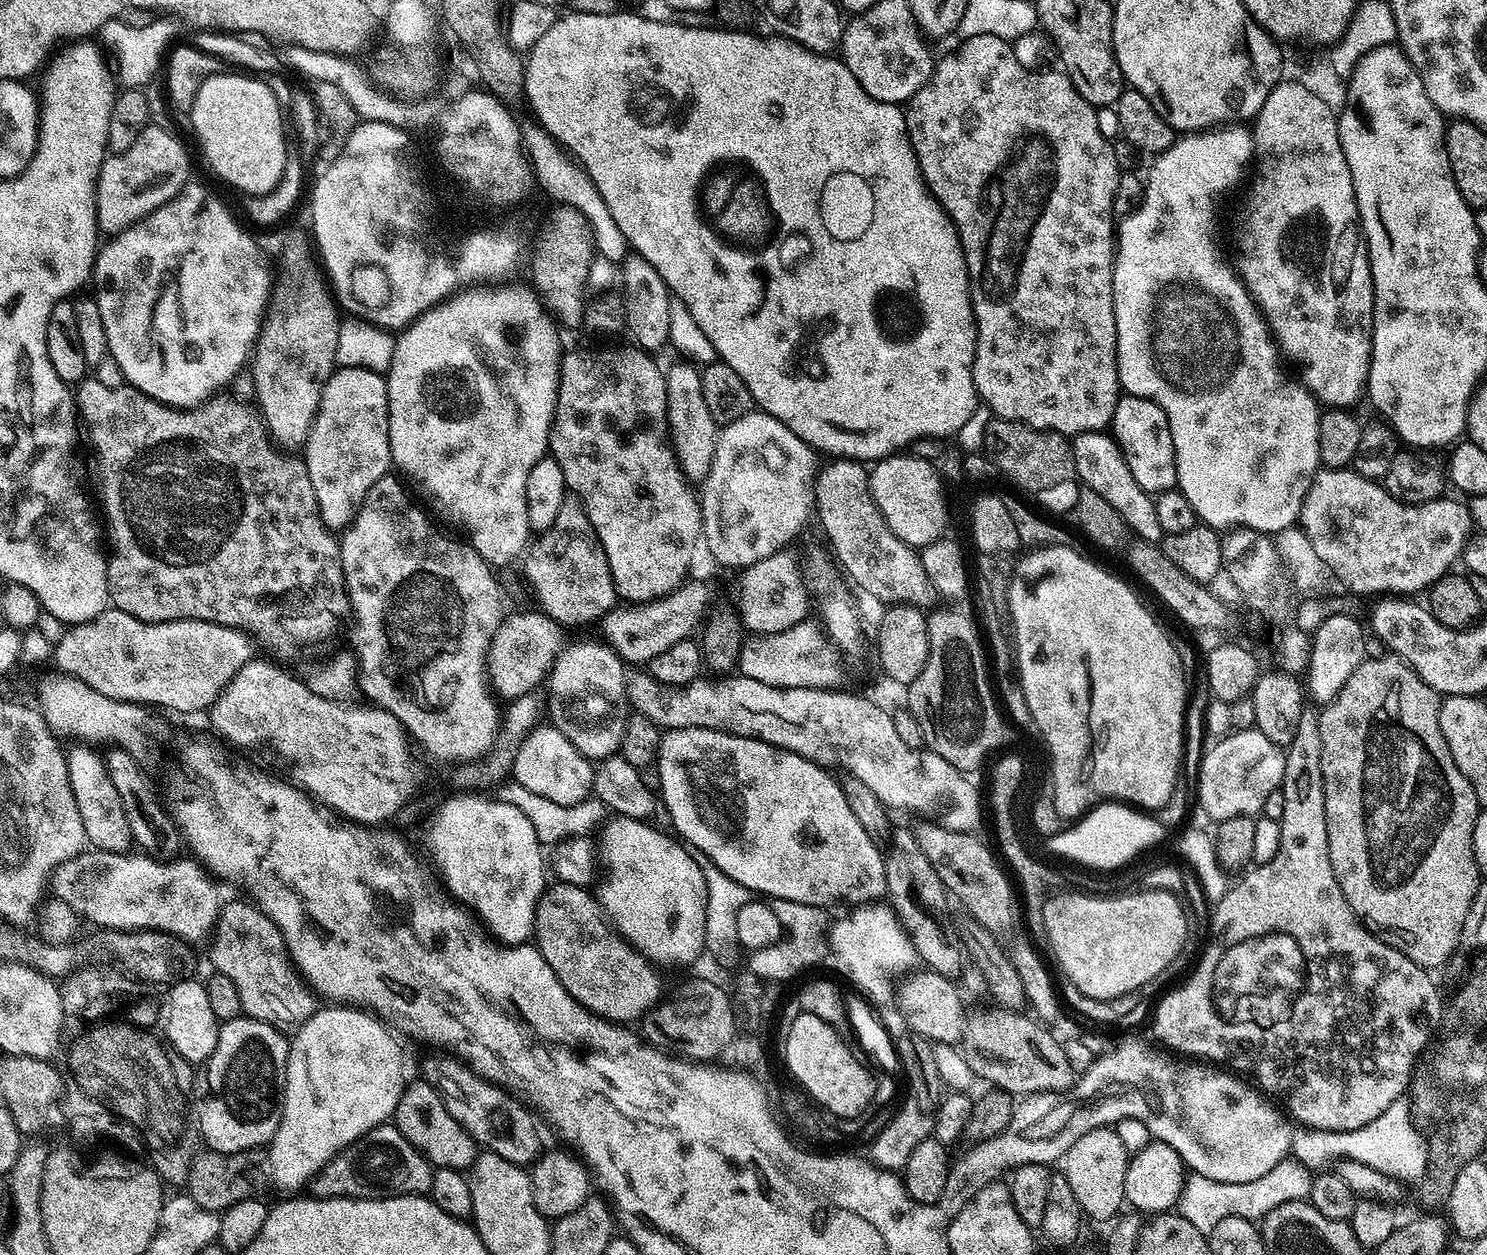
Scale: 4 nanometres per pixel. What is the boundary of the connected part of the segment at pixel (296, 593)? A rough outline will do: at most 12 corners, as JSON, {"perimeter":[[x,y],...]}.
{"perimeter":[[75,385],[111,607],[280,648],[349,615],[236,400]]}

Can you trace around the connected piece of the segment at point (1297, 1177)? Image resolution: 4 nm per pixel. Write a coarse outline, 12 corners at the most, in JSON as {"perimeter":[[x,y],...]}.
{"perimeter":[[1289,1158],[1254,1182],[1184,1182],[1179,1215],[1210,1233],[1308,1200],[1313,1169]]}

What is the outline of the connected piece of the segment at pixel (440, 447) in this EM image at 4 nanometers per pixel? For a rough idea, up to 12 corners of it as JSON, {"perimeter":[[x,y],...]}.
{"perimeter":[[478,286],[395,337],[392,463],[486,563],[530,543],[560,336]]}

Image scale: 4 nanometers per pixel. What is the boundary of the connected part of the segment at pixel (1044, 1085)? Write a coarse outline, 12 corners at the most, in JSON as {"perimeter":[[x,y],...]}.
{"perimeter":[[976,1012],[964,1060],[999,1091],[1067,1093],[1078,1074],[1031,1015]]}

